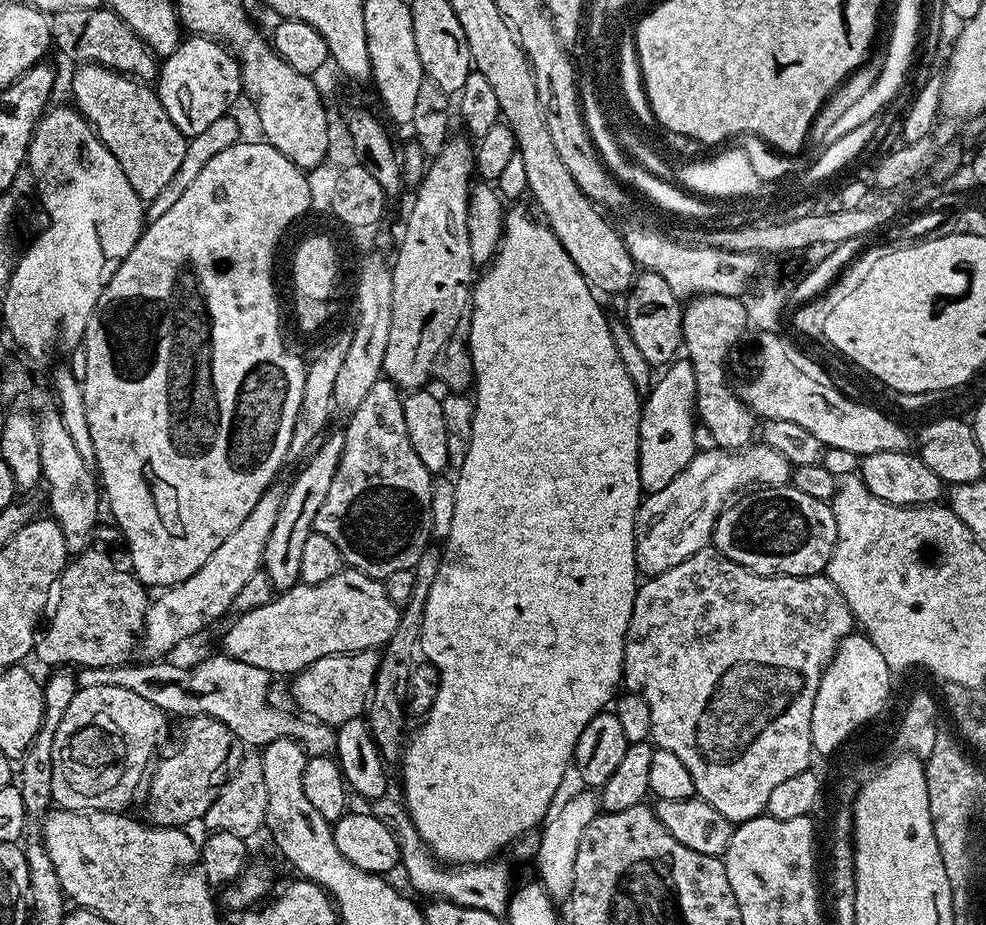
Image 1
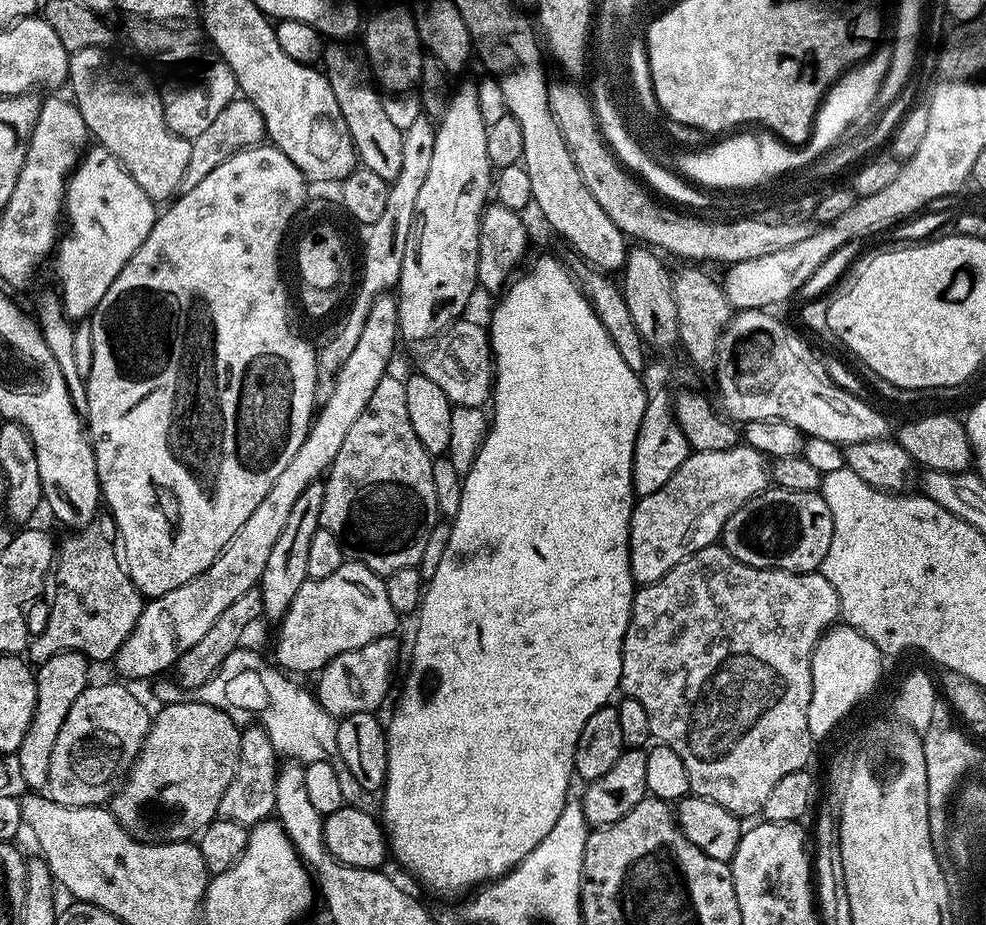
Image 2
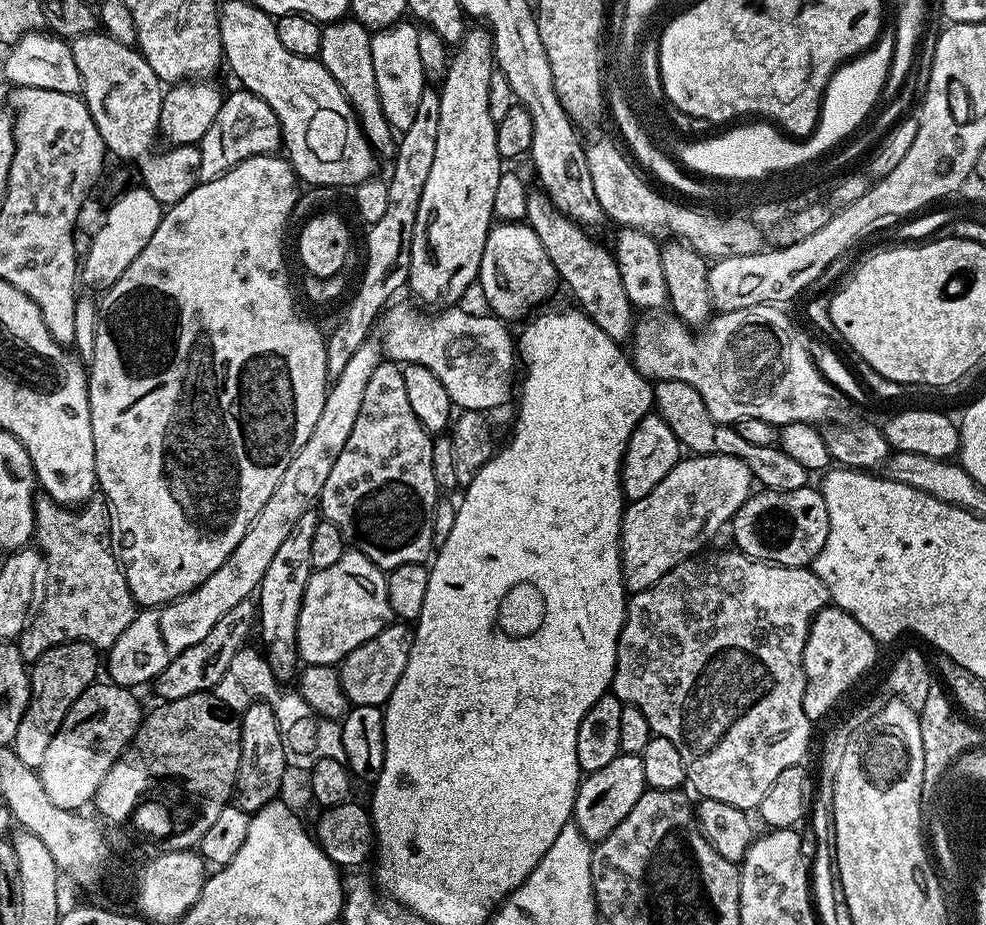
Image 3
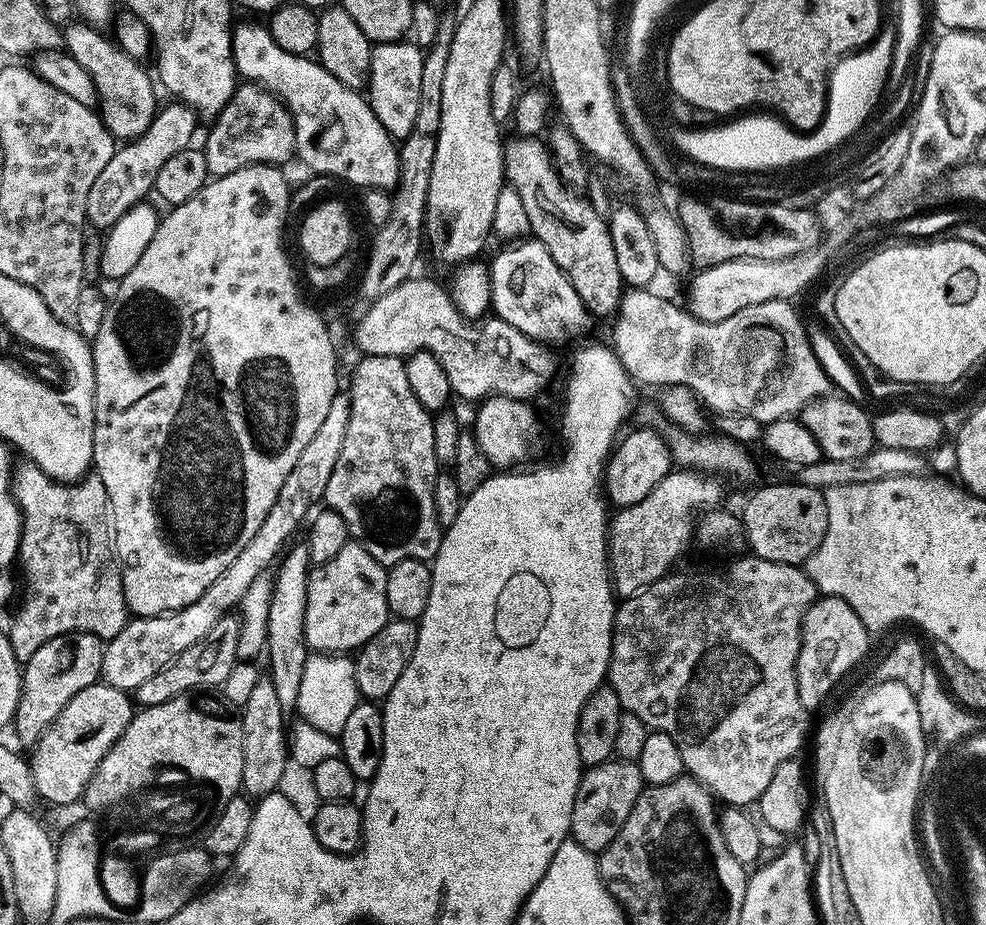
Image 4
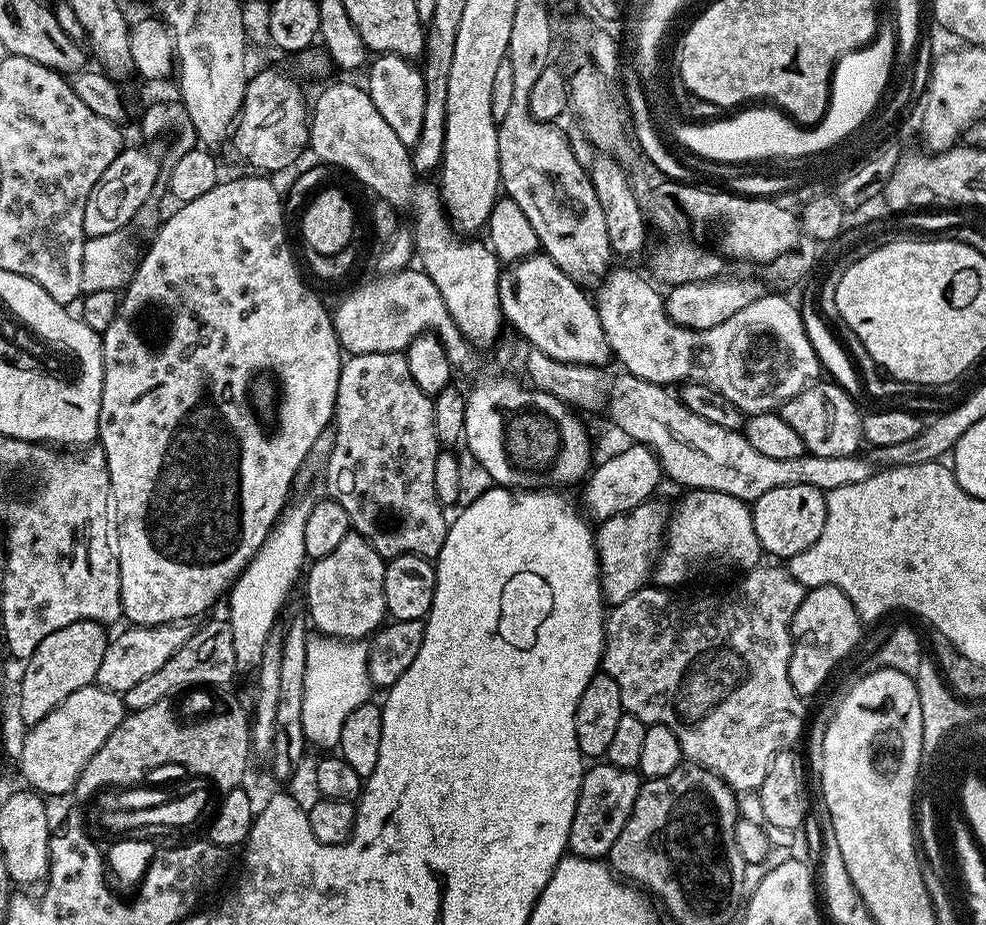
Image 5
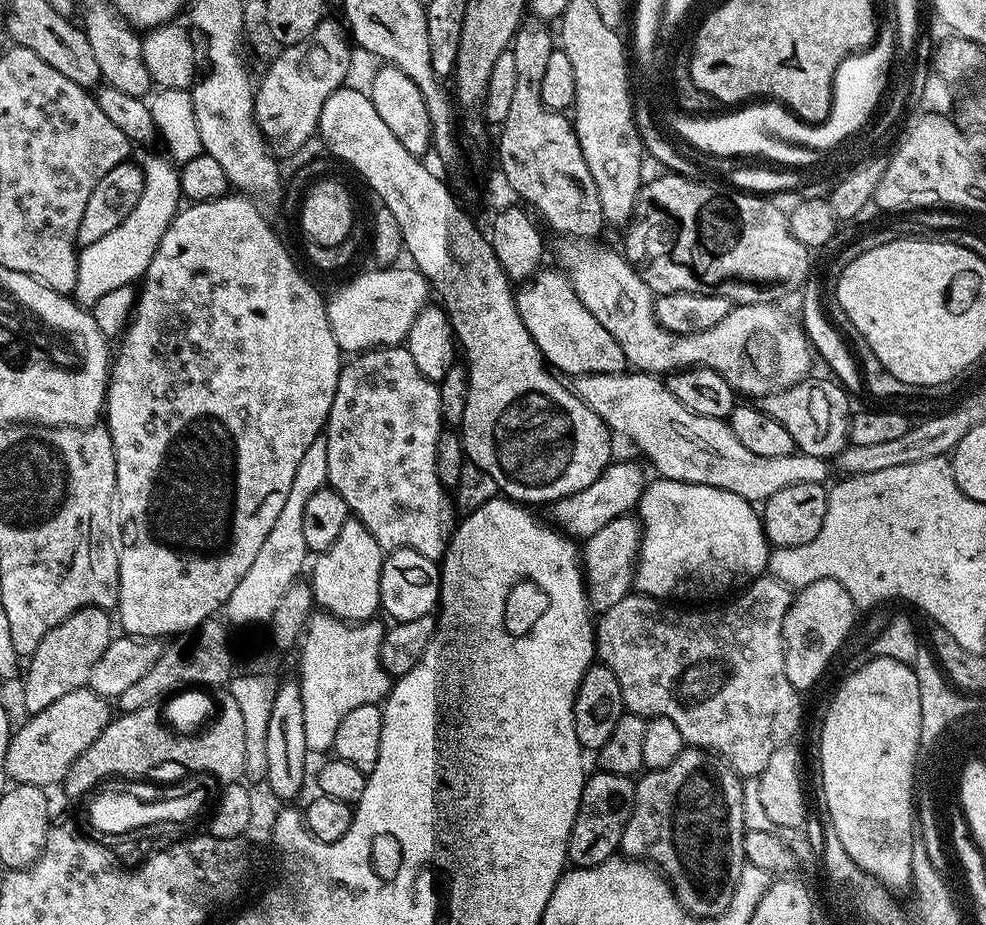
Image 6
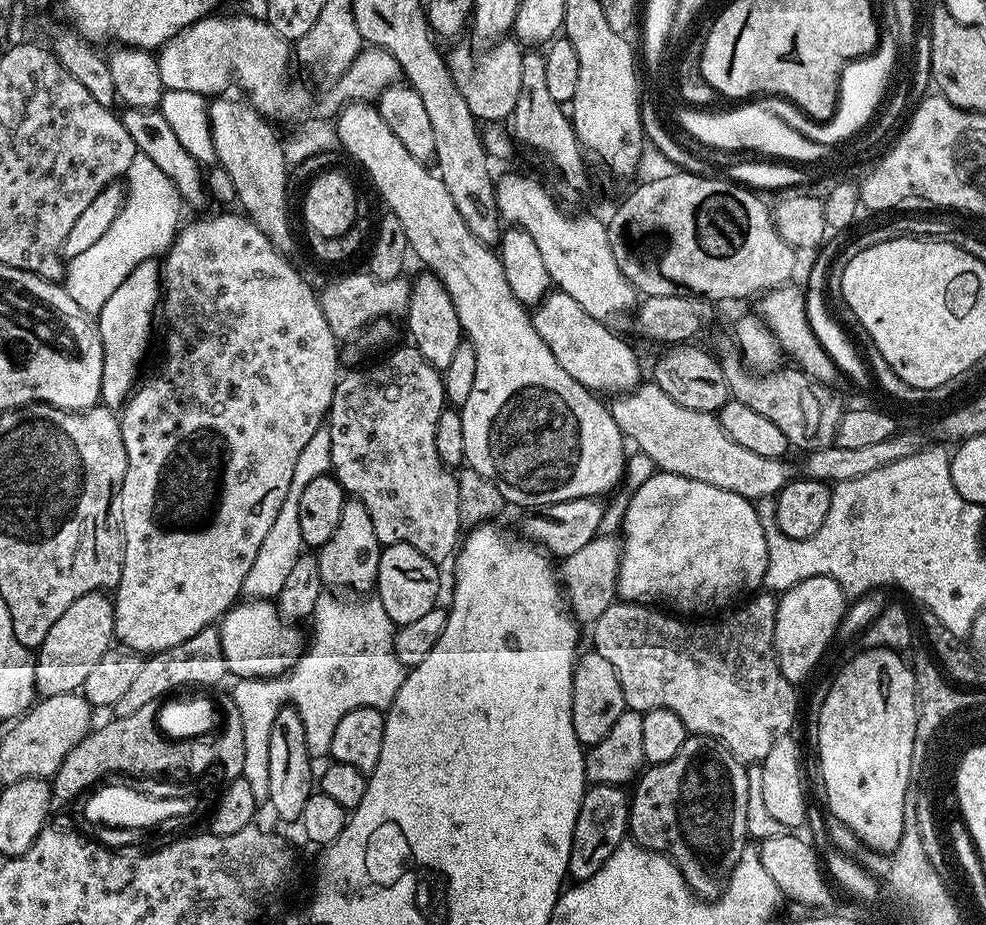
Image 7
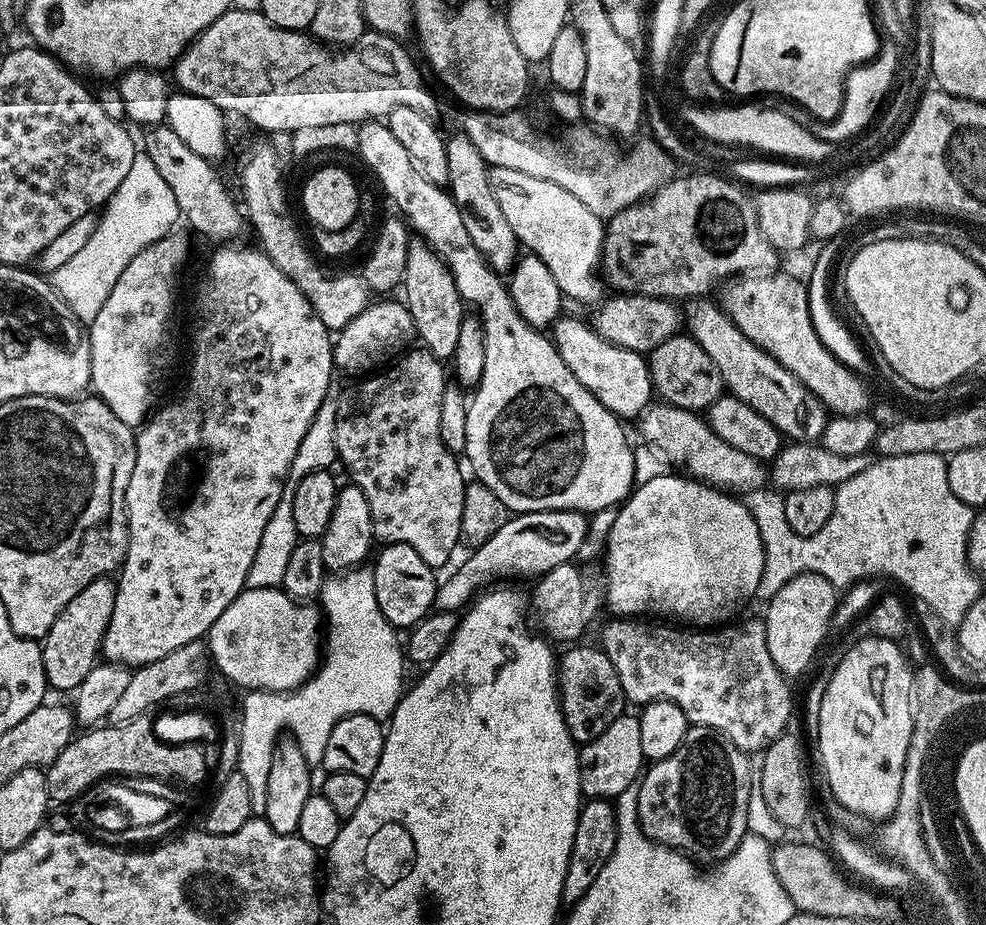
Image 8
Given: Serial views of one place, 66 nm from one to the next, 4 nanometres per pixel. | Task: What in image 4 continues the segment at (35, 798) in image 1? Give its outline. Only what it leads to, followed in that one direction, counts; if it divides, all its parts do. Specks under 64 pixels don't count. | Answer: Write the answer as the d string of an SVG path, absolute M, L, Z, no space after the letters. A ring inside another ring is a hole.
M71 632L50 638L50 642L42 642L42 646L38 646L38 650L34 650L34 654L23 661L24 681L11 727L16 728L16 740L25 750L36 747L44 731L56 721L62 710L66 710L70 698L74 698L78 690L86 690L86 686L100 680L104 645L105 641L89 632Z

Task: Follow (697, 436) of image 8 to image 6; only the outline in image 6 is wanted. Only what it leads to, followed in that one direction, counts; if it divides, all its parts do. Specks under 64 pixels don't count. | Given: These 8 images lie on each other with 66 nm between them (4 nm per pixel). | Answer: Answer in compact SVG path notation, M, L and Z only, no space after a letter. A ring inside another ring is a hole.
M625 370L614 374L586 374L575 377L570 387L578 398L582 398L582 402L586 402L586 406L590 406L590 410L594 410L594 414L598 414L598 418L602 418L605 426L617 437L625 436L626 439L633 440L637 450L660 471L657 473L665 480L718 486L722 490L738 494L738 498L743 500L763 502L778 494L778 490L786 490L786 486L802 482L827 485L828 475L834 472L833 465L825 457L811 456L799 450L776 458L764 458L746 450L741 442L738 442L738 438L734 438L734 430L728 425L727 419L704 417L688 410L670 392L665 381L651 372Z

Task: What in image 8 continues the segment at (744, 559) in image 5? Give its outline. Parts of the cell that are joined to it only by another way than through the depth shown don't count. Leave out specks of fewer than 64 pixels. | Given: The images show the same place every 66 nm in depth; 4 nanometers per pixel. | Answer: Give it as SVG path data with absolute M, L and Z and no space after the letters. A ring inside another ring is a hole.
M665 474L658 478L650 478L650 482L639 485L632 495L619 505L616 517L608 528L608 549L604 552L604 584L602 583L602 596L606 601L606 608L620 618L671 618L684 626L691 626L696 630L708 630L713 626L723 626L733 619L732 616L739 610L740 604L747 602L751 596L758 593L758 582L762 582L762 566L764 565L764 547L762 534L758 530L758 522L744 505L743 499L729 494L715 486L709 486L687 475L672 476Z

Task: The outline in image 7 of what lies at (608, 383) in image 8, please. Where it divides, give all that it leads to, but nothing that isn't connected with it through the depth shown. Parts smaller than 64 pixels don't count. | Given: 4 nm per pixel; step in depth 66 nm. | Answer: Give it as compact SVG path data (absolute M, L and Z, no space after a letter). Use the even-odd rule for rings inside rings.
M559 290L549 291L548 295L535 305L531 313L534 330L538 330L538 338L550 346L554 358L570 378L582 382L591 392L605 394L623 394L633 391L641 383L640 360L636 352L616 332L611 332L609 325L603 320L596 320L570 294Z

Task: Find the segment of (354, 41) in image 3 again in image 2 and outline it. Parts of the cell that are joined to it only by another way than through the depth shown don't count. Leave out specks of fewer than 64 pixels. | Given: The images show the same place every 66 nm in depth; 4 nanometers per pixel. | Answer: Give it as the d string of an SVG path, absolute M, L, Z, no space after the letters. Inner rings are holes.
M332 42L325 47L322 57L322 71L330 82L330 90L334 91L334 98L338 101L343 121L346 122L348 133L351 136L352 144L356 150L357 161L361 164L361 167L377 174L378 178L382 178L383 181L392 183L394 178L398 176L399 171L402 170L403 131L397 128L394 122L387 117L383 95L374 85L373 77L370 75L369 69L366 67L365 61L361 59L359 55L356 57L344 44L347 43Z

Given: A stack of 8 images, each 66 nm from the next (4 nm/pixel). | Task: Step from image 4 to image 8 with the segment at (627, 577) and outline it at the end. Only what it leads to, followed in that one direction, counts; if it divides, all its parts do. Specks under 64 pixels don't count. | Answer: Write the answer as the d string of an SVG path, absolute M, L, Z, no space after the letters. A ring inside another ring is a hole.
M569 562L562 566L554 566L554 570L544 573L535 581L536 589L533 590L532 596L530 592L530 612L536 615L536 620L540 623L539 631L543 633L549 641L556 640L572 640L568 642L576 642L580 635L588 628L588 623L596 616L596 611L602 608L602 592L599 587L592 585L592 580L588 576L584 576L584 572L579 568L579 563Z

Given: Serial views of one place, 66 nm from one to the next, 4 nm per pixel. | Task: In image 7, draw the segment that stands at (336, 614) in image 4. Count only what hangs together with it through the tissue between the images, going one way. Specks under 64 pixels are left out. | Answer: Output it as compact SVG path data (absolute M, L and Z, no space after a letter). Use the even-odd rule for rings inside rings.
M355 498L345 499L342 518L338 518L334 535L330 537L330 542L318 549L318 570L322 570L325 589L339 590L344 594L371 593L376 586L381 547L378 534L374 534L374 522L366 511L366 506L362 506L362 502Z

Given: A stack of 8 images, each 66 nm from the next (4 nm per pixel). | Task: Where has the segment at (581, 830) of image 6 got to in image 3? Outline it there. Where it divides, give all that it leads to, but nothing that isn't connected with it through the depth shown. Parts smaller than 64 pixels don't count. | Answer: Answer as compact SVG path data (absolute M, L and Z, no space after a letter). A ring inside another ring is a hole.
M621 754L614 758L614 762L602 766L602 770L594 770L581 779L576 788L572 820L590 842L601 840L617 828L618 822L622 822L622 818L630 814L630 810L634 810L638 798L642 798L645 791L646 774L642 767L642 758Z

